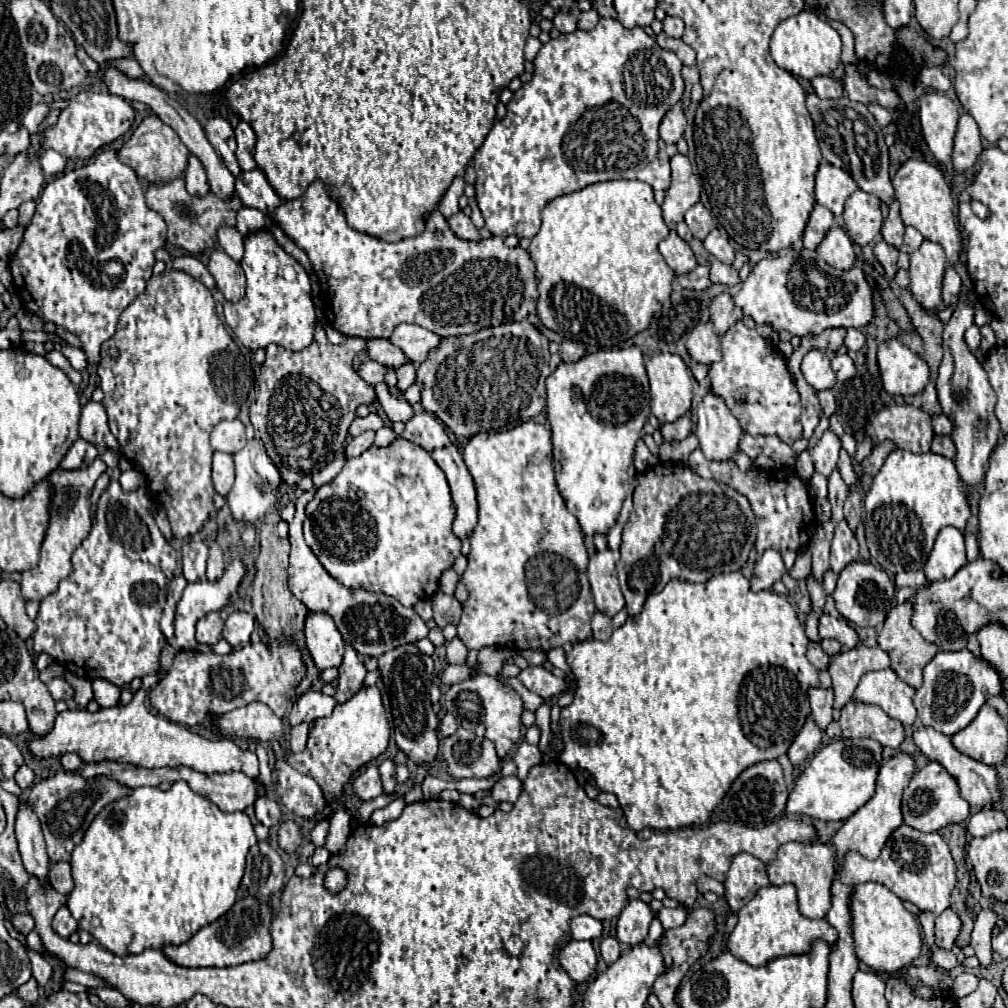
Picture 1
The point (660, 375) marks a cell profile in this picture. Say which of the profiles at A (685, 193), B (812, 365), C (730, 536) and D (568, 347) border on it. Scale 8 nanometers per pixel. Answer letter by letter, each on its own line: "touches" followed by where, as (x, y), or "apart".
A: apart
B: apart
C: apart
D: apart

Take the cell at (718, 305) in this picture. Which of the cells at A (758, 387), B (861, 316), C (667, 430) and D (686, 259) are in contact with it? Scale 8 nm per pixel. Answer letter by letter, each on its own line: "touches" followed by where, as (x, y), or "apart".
A: touches (729, 327)
B: touches (737, 306)
C: apart
D: apart

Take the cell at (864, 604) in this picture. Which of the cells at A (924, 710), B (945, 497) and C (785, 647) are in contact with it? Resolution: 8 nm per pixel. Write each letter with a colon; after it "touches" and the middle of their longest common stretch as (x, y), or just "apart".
A: apart
B: touches (884, 570)
C: apart

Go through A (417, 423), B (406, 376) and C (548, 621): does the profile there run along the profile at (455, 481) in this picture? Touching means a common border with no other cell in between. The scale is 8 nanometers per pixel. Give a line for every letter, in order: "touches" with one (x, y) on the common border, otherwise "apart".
A: touches (439, 447)
B: apart
C: touches (474, 488)

